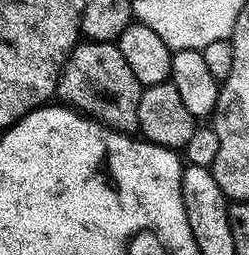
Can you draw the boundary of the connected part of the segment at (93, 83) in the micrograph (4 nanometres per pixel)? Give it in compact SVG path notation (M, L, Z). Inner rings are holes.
M93 40L76 44L69 58L63 63L59 72L59 85L55 87L55 96L60 105L73 108L76 112L104 124L106 128L112 128L115 132L135 134L139 131L137 122L137 106L141 102L143 85L137 82L133 69L125 62L118 43Z

